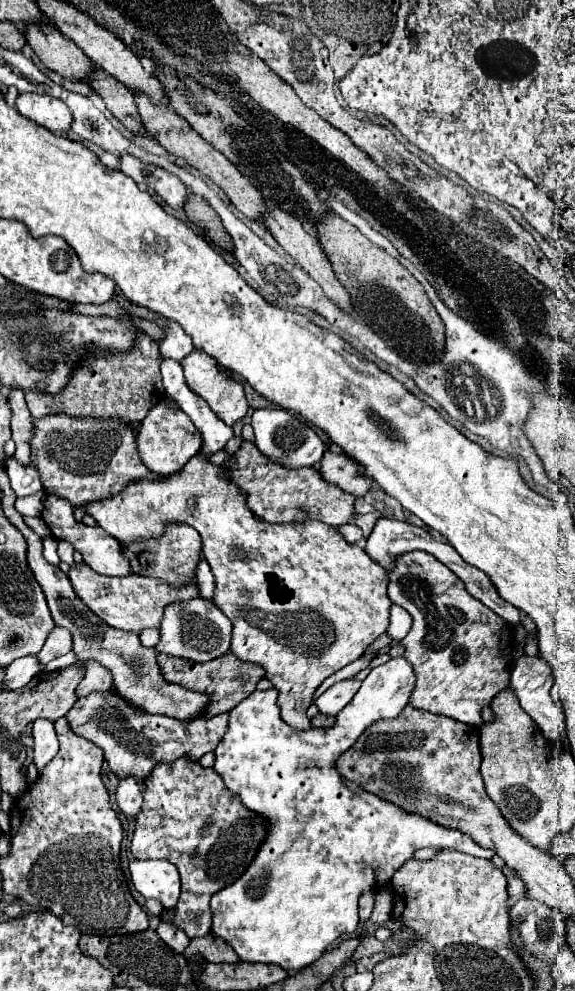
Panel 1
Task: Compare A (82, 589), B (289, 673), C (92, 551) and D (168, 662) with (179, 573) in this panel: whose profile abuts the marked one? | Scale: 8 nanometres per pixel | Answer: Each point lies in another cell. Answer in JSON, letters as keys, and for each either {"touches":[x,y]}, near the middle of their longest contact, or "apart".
{"A":{"touches":[162,580]},"B":{"touches":[163,532]},"C":{"touches":[125,557]},"D":"apart"}

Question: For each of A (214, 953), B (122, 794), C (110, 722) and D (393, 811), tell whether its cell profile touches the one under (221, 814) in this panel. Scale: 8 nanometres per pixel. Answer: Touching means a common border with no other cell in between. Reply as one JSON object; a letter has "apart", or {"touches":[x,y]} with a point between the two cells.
{"A":{"touches":[201,936]},"B":{"touches":[142,801]},"C":{"touches":[169,764]},"D":{"touches":[257,848]}}

